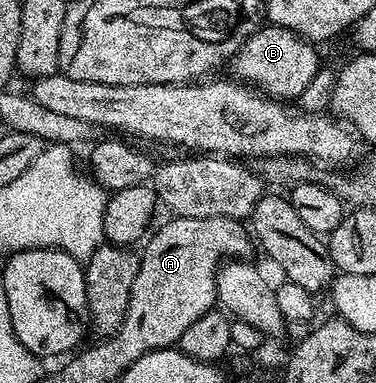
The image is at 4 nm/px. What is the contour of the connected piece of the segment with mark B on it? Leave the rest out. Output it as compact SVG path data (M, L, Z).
M263 24L253 32L253 36L249 36L245 40L245 44L241 44L241 48L229 63L229 69L235 73L232 75L238 81L250 84L270 97L280 100L295 100L298 99L301 92L305 92L305 88L309 88L313 76L317 76L317 72L321 68L319 54L315 50L318 49L312 43L300 34L294 34L289 28Z

